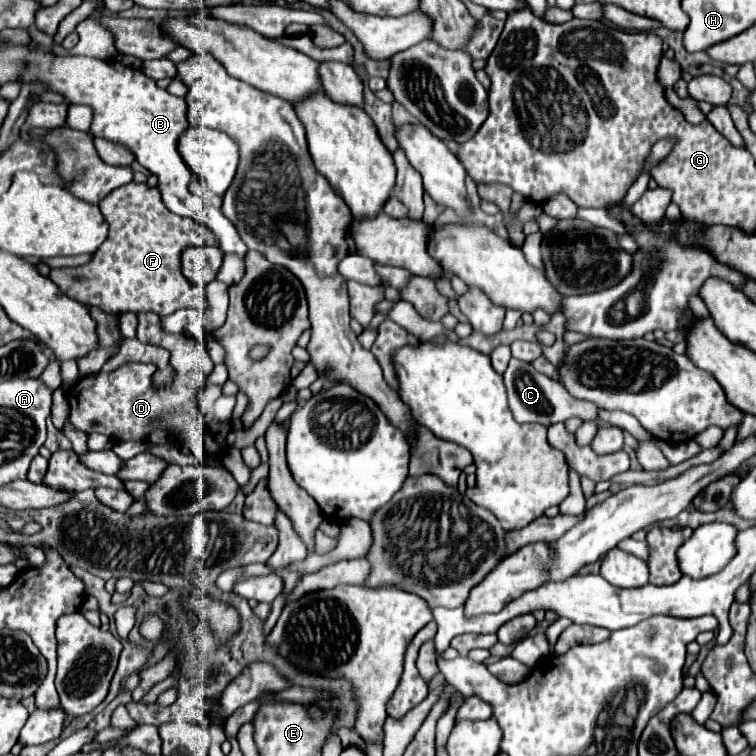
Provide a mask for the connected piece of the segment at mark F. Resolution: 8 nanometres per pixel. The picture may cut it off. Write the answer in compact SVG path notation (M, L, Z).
M131 181L125 187L119 187L117 191L111 191L101 203L99 209L103 217L109 223L109 235L105 243L93 253L93 259L79 267L63 267L63 269L51 269L49 279L71 299L95 305L111 315L119 315L125 311L155 311L157 315L169 315L183 307L197 307L205 309L207 303L195 303L195 297L199 295L197 287L189 285L189 281L181 273L181 251L189 245L217 245L217 239L209 231L209 227L201 227L193 219L185 219L181 215L173 215L163 203L161 193L157 187L149 187L147 183Z

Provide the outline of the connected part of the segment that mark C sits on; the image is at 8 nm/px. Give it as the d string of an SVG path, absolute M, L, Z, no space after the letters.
M511 359L505 375L503 375L507 393L509 393L509 407L513 411L515 421L519 423L541 423L541 425L553 425L559 421L567 421L569 417L581 417L583 421L595 419L597 417L597 407L595 403L589 401L579 401L567 393L567 389L559 381L551 381L547 375L539 373L533 369L531 363Z

